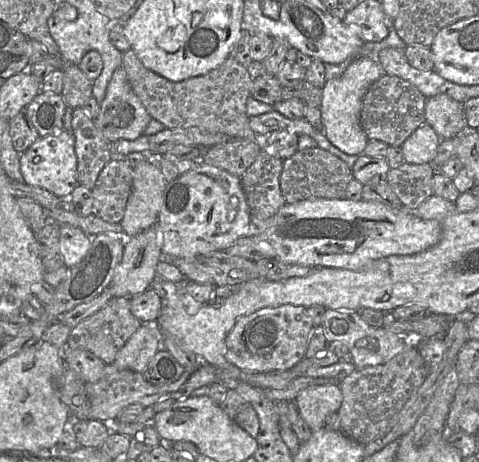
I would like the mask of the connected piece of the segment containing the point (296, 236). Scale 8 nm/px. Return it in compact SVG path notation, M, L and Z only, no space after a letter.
M309 199L285 204L268 220L264 229L255 230L252 234L269 243L275 251L275 258L287 264L310 268L361 270L383 257L419 253L438 243L441 236L440 223L437 220L422 219L414 211L404 206L392 209L379 202L364 200Z

